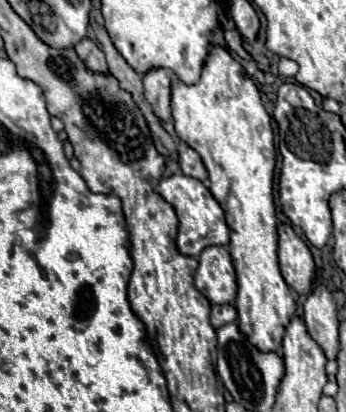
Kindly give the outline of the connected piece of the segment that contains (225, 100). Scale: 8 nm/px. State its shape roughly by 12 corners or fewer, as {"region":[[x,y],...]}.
{"region":[[226,49],[172,83],[176,133],[226,213],[238,329],[278,351],[270,117]]}

